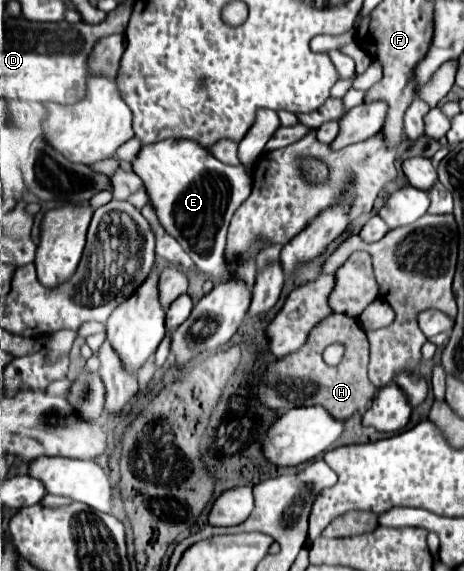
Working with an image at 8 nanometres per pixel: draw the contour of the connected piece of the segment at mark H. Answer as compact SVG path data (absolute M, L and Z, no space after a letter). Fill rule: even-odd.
M334 313L334 317L324 321L324 325L312 333L308 345L304 345L300 353L292 353L292 357L284 357L266 369L258 397L264 405L280 413L296 405L324 405L324 409L328 409L336 419L346 421L354 413L364 413L376 395L376 387L368 379L368 359L370 351L364 329L360 329L356 319L344 313ZM330 343L346 345L344 359L336 367L328 367L322 361L322 351Z

